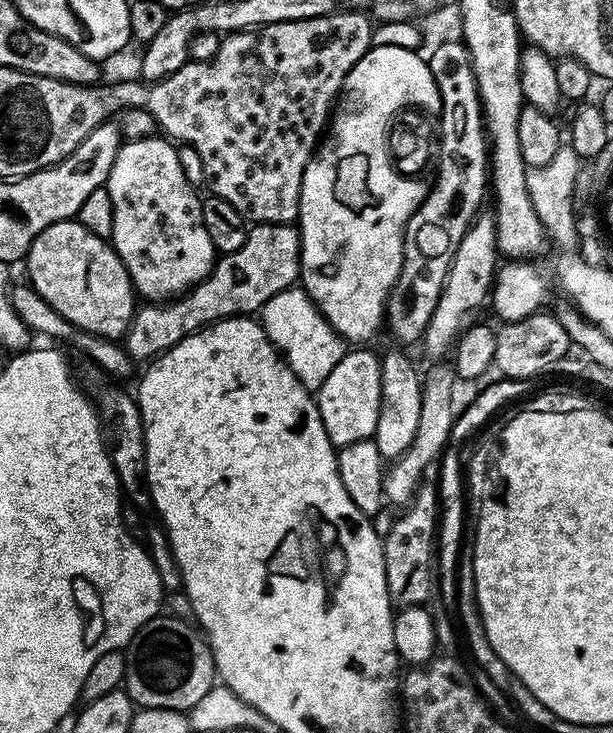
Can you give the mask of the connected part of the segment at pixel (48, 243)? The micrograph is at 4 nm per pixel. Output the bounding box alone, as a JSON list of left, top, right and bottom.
[27,218,138,341]

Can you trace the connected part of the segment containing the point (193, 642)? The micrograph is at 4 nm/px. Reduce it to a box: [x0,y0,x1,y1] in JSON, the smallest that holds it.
[123,614,217,713]

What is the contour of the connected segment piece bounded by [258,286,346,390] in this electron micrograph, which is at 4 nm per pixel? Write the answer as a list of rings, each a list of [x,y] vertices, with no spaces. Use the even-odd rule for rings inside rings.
[[[293,286],[274,294],[274,298],[270,298],[270,302],[260,309],[258,319],[264,325],[269,342],[309,390],[319,390],[322,382],[330,378],[330,370],[334,370],[334,366],[338,366],[344,357],[344,337],[332,329],[328,319],[321,314],[303,287]]]

